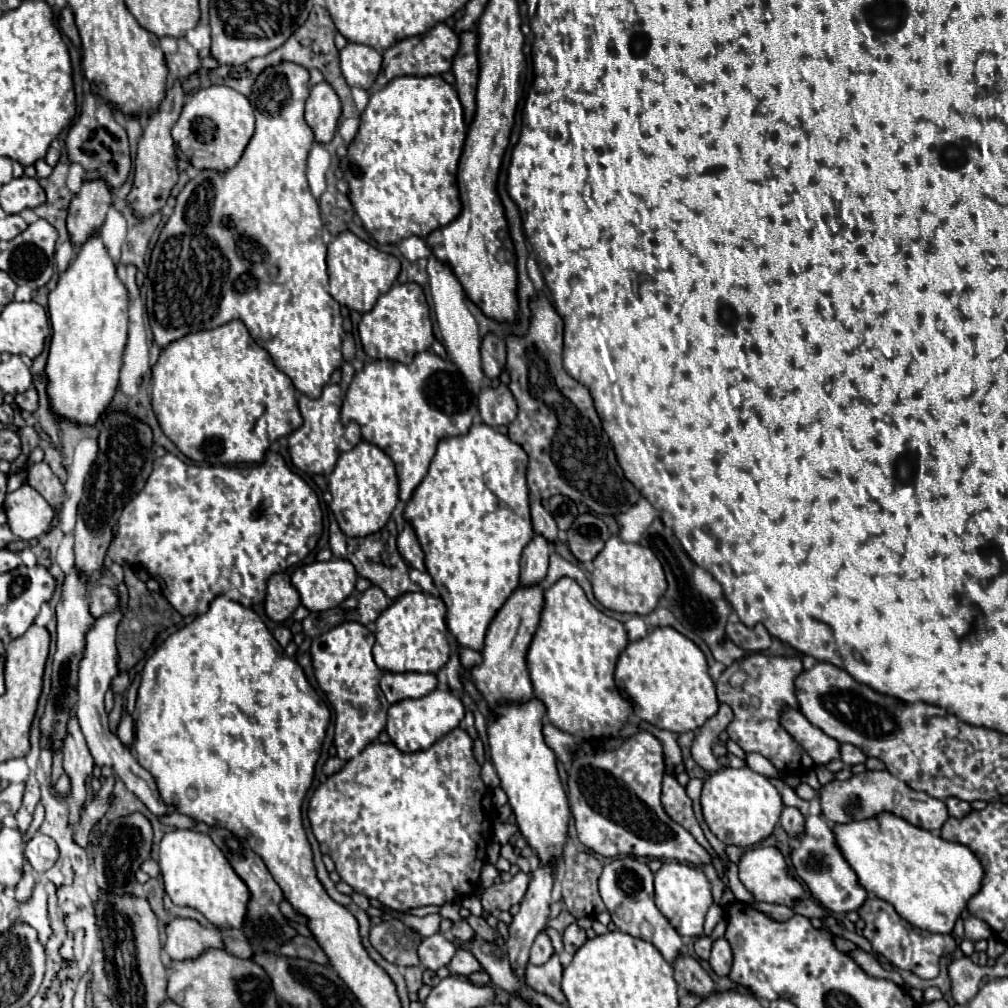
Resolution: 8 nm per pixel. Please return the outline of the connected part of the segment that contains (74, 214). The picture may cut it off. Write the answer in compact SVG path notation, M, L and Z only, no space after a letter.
M83 181L81 191L69 205L67 231L75 247L83 245L91 233L99 233L111 207L111 191L103 181Z

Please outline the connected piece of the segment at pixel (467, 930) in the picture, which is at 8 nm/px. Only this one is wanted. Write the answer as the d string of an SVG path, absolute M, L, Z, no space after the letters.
M465 919L455 921L453 927L451 927L451 933L453 933L455 939L459 939L459 941L469 941L471 937L475 937L475 931L471 929L471 925L469 925Z

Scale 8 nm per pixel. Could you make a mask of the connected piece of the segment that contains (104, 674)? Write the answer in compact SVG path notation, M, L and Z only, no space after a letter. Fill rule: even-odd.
M115 611L111 615L99 617L93 625L93 629L87 633L85 641L85 655L79 667L79 701L77 701L77 721L79 727L85 735L85 741L89 745L89 751L99 767L109 765L127 785L129 791L133 791L153 815L163 815L163 813L173 813L173 807L165 805L159 797L157 785L147 769L139 765L139 761L123 747L123 743L109 731L109 721L107 721L107 711L105 711L105 691L109 689L113 677L117 675L117 649L115 649L115 629L117 623L121 621L121 611Z

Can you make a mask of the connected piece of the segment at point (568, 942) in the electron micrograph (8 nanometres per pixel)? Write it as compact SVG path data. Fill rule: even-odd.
M577 923L570 924L565 929L562 937L564 950L569 951L572 955L587 941L585 930L580 928Z

